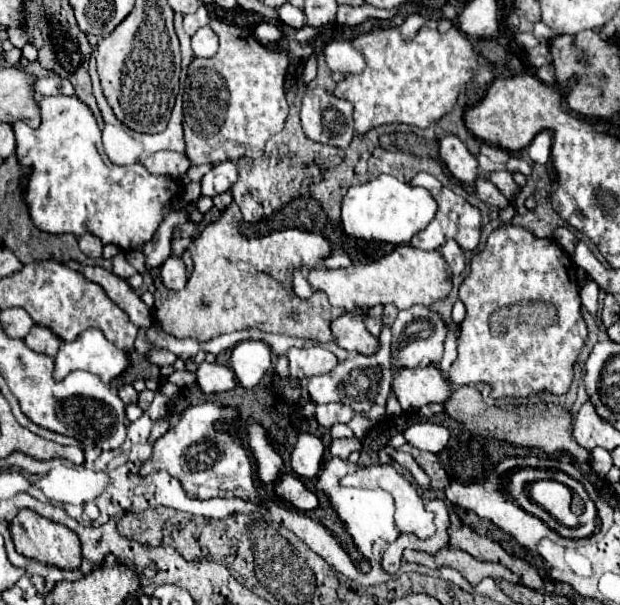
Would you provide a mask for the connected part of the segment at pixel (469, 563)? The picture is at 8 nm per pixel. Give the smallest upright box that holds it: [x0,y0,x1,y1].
[403,547,519,585]

